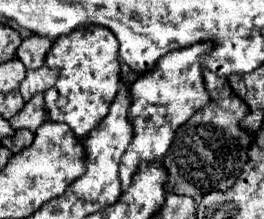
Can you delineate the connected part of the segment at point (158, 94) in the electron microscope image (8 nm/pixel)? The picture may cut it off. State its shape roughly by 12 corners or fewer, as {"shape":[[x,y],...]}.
{"shape":[[204,42],[170,52],[130,86],[130,152],[162,160],[208,104]]}

